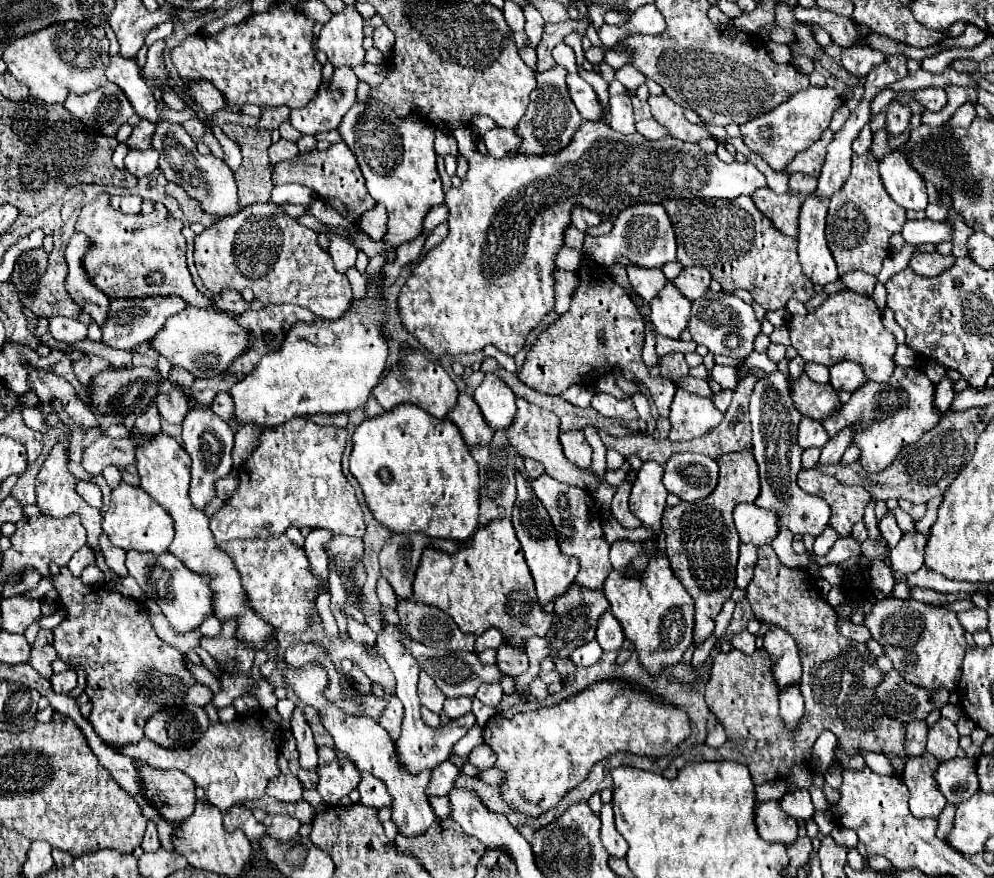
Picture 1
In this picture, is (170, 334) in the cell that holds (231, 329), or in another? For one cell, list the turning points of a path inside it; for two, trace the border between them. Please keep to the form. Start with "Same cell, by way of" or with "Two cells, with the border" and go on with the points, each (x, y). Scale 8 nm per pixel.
Same cell, by way of (200, 339)

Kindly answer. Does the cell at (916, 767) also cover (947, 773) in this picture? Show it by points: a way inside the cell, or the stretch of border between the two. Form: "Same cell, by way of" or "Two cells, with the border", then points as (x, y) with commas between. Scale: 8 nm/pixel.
Two cells, with the border (941, 762), (934, 776), (937, 785), (939, 786), (940, 792), (944, 794), (944, 796), (946, 797), (947, 803)

